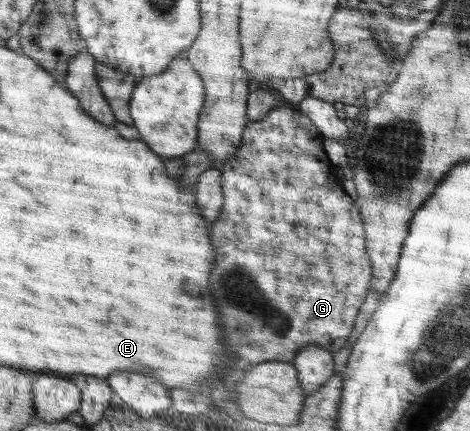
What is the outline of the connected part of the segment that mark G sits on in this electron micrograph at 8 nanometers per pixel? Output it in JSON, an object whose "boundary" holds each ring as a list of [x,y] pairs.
{"boundary":[[[291,104],[274,108],[270,115],[257,121],[248,121],[242,133],[241,145],[220,168],[221,184],[224,193],[223,205],[217,219],[212,222],[212,244],[216,248],[216,266],[210,274],[210,288],[214,302],[218,302],[220,324],[224,326],[224,336],[228,348],[234,352],[232,366],[227,366],[221,372],[220,380],[232,384],[244,378],[248,368],[268,361],[292,362],[293,358],[304,349],[306,345],[320,345],[331,353],[338,352],[345,346],[351,335],[353,326],[364,299],[371,288],[372,275],[371,260],[365,245],[365,228],[358,206],[354,200],[342,190],[338,178],[334,176],[332,162],[326,158],[326,151],[322,150],[323,134],[314,126],[314,123],[304,114],[300,113]]]}

